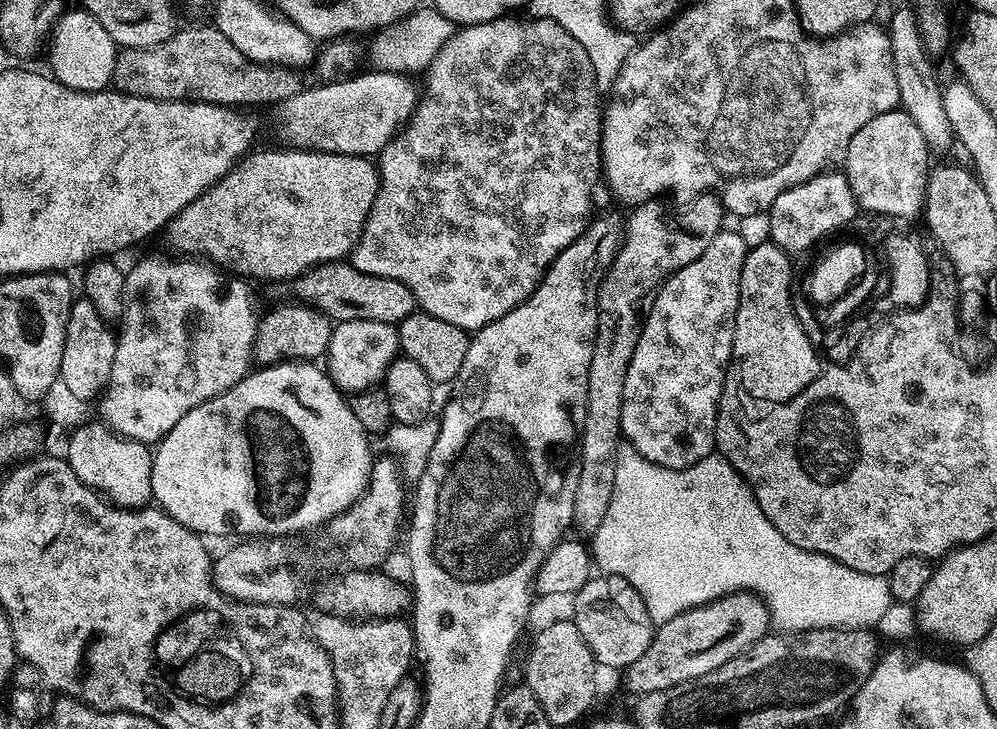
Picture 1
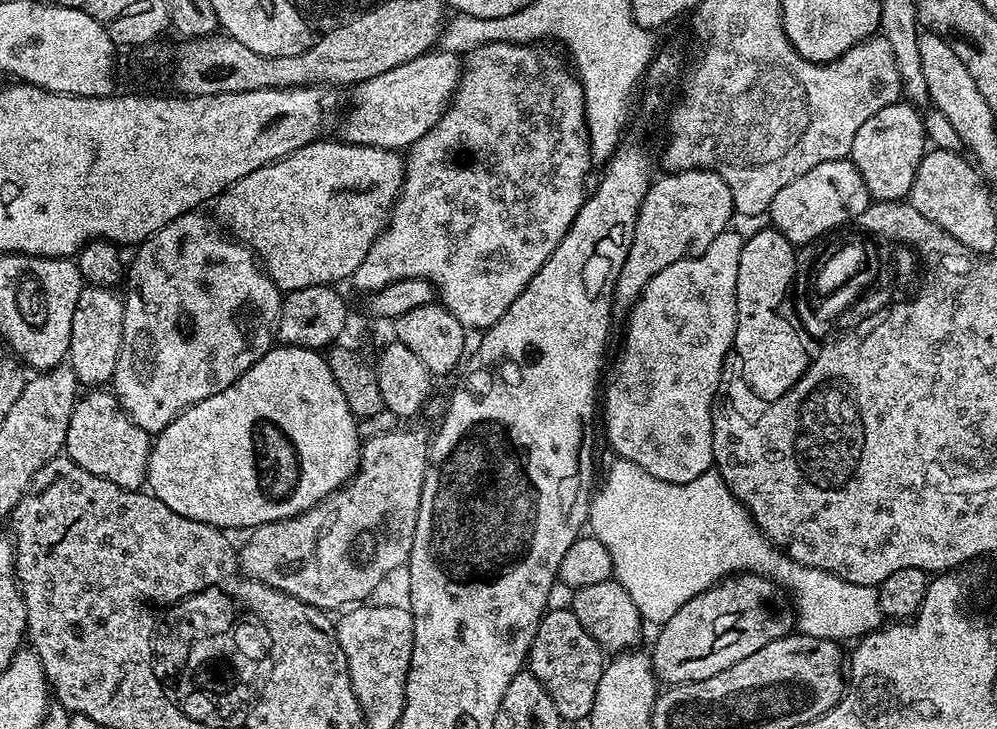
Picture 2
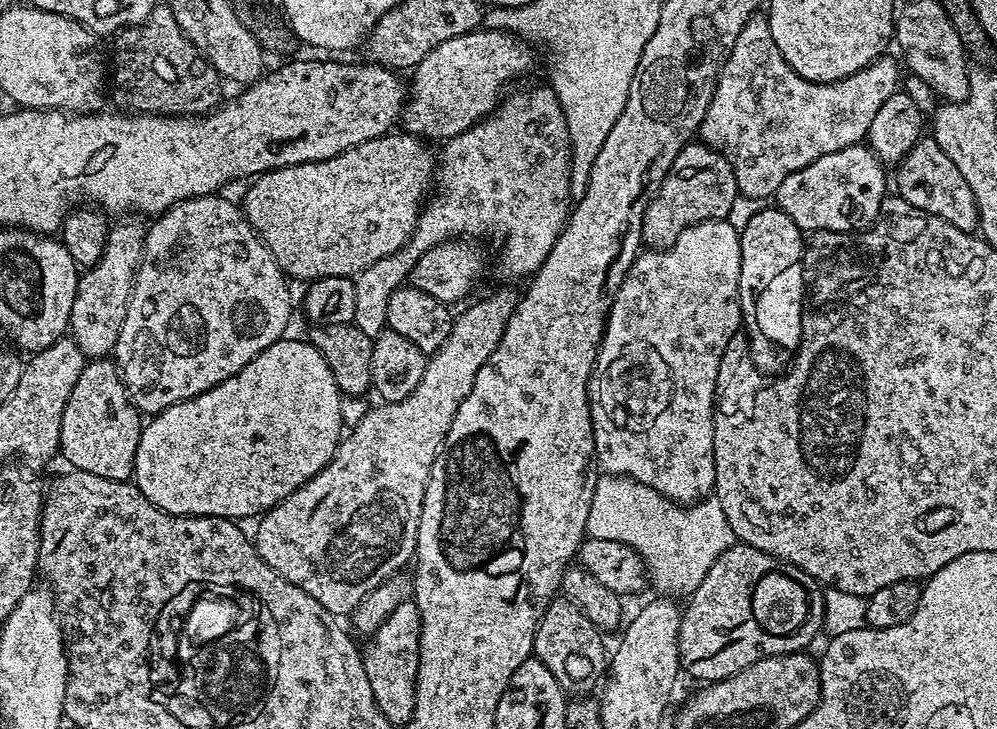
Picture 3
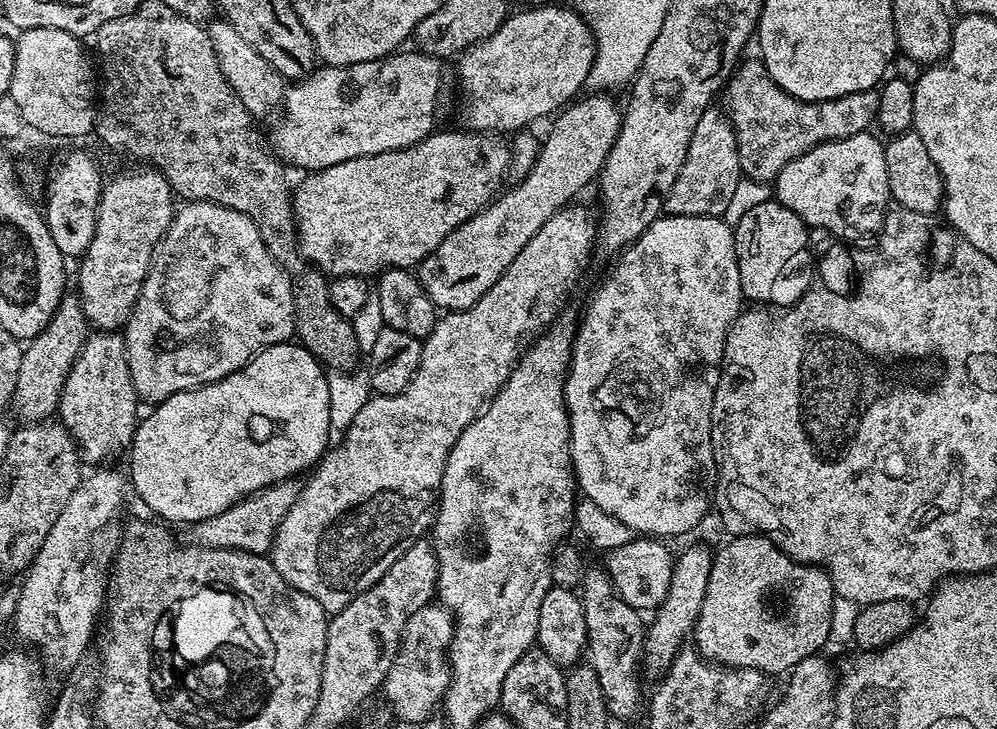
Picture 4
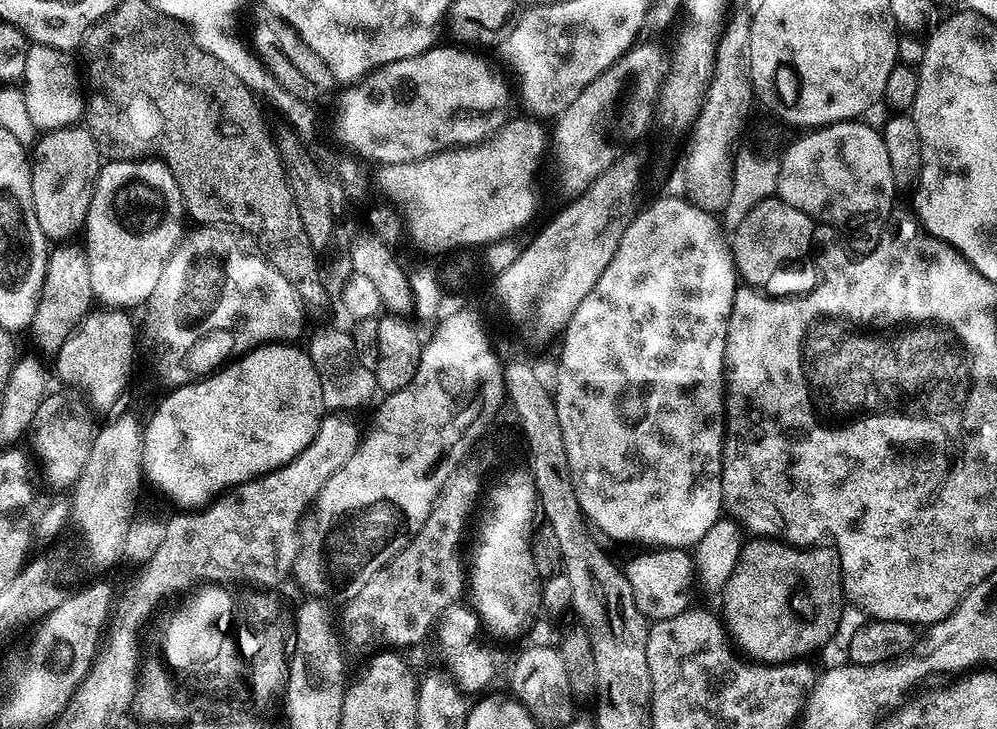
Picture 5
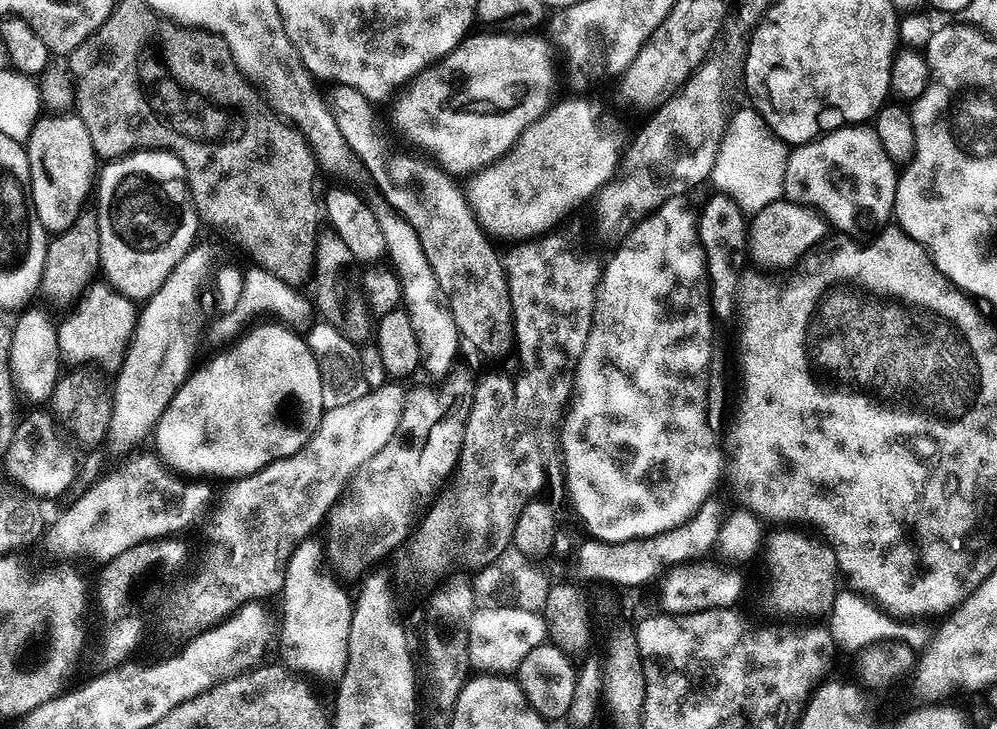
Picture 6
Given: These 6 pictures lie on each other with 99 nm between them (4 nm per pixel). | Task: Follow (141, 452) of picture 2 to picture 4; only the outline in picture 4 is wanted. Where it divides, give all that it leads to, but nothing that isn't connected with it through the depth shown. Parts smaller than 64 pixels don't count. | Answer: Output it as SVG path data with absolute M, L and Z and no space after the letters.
M119 331L89 335L62 386L58 409L59 423L72 435L87 463L89 460L92 466L103 465L131 445L138 423L136 404L138 397L130 378L123 335Z

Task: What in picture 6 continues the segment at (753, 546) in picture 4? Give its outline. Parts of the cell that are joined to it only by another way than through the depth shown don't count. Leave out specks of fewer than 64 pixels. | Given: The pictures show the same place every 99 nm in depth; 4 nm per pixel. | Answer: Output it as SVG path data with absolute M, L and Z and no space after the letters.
M792 526L767 533L762 545L762 561L768 575L768 604L776 612L788 608L792 616L823 617L830 612L838 593L836 552L823 539L807 534L812 535Z

